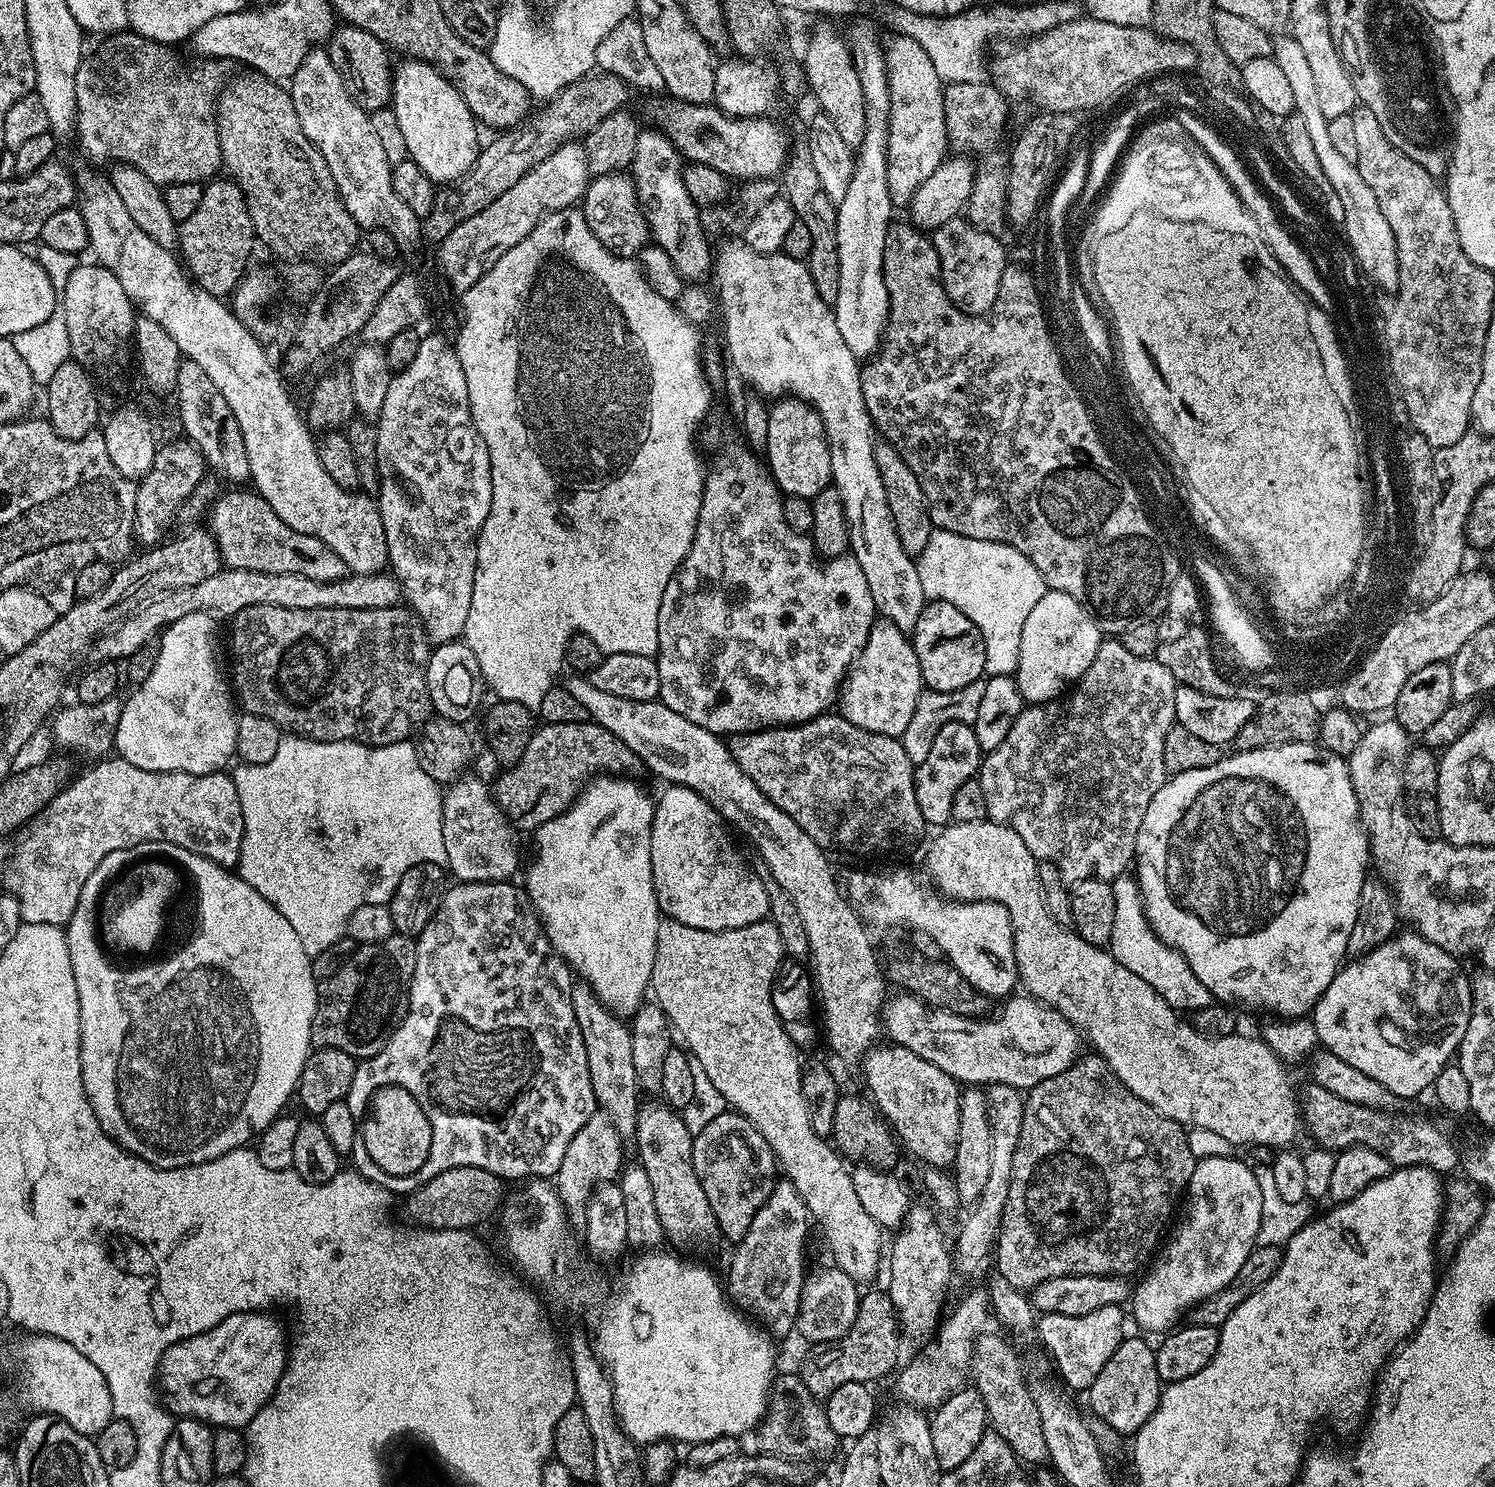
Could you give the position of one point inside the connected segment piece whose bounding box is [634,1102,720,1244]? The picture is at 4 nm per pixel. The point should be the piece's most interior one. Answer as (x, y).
(665, 1147)

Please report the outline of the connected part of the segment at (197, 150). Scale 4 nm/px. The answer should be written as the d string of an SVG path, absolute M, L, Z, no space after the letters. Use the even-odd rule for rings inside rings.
M113 34L107 37L106 42L101 43L104 44L101 46L97 52L89 51L87 55L85 55L84 59L80 61L80 65L78 66L78 78L74 78L74 94L76 95L76 127L74 129L74 136L75 139L80 139L80 148L84 152L88 152L88 156L90 159L93 160L91 163L93 165L96 164L104 164L107 160L116 160L112 162L119 162L121 165L124 166L131 166L133 168L137 168L142 172L142 174L146 174L146 178L150 178L150 182L154 182L155 184L159 184L161 186L167 186L169 184L177 184L178 182L208 182L213 179L217 175L216 171L221 171L222 168L222 157L220 155L220 139L218 138L218 130L216 129L216 101L218 99L218 93L221 91L222 84L219 84L216 81L216 68L217 66L215 63L208 62L205 68L192 68L189 72L180 72L176 73L176 64L172 61L172 56L167 47L162 44L155 44L152 40L147 40L144 36L138 36L135 34Z

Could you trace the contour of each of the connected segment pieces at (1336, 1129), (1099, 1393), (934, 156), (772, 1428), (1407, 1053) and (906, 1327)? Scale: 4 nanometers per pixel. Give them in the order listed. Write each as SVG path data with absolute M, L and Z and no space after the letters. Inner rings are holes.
M1309 1083L1308 1089L1303 1089L1302 1095L1299 1097L1300 1114L1302 1117L1303 1127L1313 1136L1315 1143L1319 1147L1329 1150L1339 1150L1341 1148L1353 1148L1355 1144L1358 1146L1366 1146L1368 1150L1378 1150L1378 1154L1382 1154L1382 1158L1390 1158L1393 1169L1413 1168L1421 1164L1424 1168L1432 1168L1438 1174L1444 1172L1457 1171L1458 1165L1462 1160L1462 1152L1452 1141L1452 1136L1439 1124L1436 1120L1431 1120L1428 1116L1399 1116L1399 1111L1385 1110L1382 1108L1371 1108L1370 1106L1358 1106L1358 1102L1346 1102L1346 1098L1338 1098L1338 1094L1334 1094L1330 1090L1322 1090L1322 1086Z
M1129 1335L1114 1350L1110 1362L1102 1366L1102 1374L1094 1378L1086 1390L1088 1404L1099 1423L1108 1425L1117 1434L1134 1434L1154 1414L1160 1404L1162 1381L1156 1365L1156 1349L1150 1343Z
M893 35L890 40L884 49L890 86L886 182L893 205L904 206L911 201L914 190L918 190L918 186L922 186L922 182L926 182L926 178L930 178L930 174L934 174L949 155L948 131L944 121L946 84L934 70L929 55L913 38Z
M795 1371L785 1376L777 1375L772 1382L768 1397L768 1410L764 1419L755 1429L756 1444L761 1453L770 1456L782 1456L787 1460L804 1462L808 1460L828 1460L842 1444L839 1436L834 1434L830 1422L824 1413L824 1406L816 1399Z
M1415 930L1404 931L1389 937L1388 940L1382 942L1374 950L1370 950L1364 956L1349 959L1336 973L1336 976L1330 982L1330 986L1326 986L1322 998L1310 1013L1310 1018L1314 1022L1314 1030L1318 1030L1318 1038L1323 1051L1334 1053L1338 1058L1342 1058L1342 1062L1350 1062L1350 1066L1354 1066L1354 1070L1362 1070L1362 1074L1366 1074L1366 1078L1372 1078L1374 1082L1380 1082L1382 1086L1386 1086L1386 1090L1390 1090L1398 1098L1416 1096L1419 1092L1427 1093L1431 1089L1432 1083L1438 1078L1438 1074L1444 1069L1444 1065L1457 1055L1462 1038L1468 1029L1468 1019L1472 1013L1470 976L1467 971L1464 973L1460 969L1461 961L1457 957L1451 956L1446 950L1434 946L1434 942L1422 938L1419 932Z
M909 1207L904 1227L895 1233L896 1241L891 1241L892 1257L887 1257L888 1285L886 1291L900 1321L903 1335L928 1336L937 1331L942 1320L940 1307L944 1304L944 1291L952 1272L954 1258L950 1253L950 1244L944 1241L944 1232L938 1221L932 1217L928 1208Z

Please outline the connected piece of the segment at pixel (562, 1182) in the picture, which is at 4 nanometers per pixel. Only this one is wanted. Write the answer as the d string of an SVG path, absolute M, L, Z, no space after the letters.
M599 1110L593 1112L586 1126L578 1130L578 1134L574 1134L570 1146L566 1146L562 1166L558 1166L554 1177L556 1193L573 1217L583 1217L585 1205L596 1185L617 1179L622 1168L620 1162L624 1158L624 1148L626 1148L625 1141L621 1140L618 1130L614 1130L614 1122L608 1113Z

